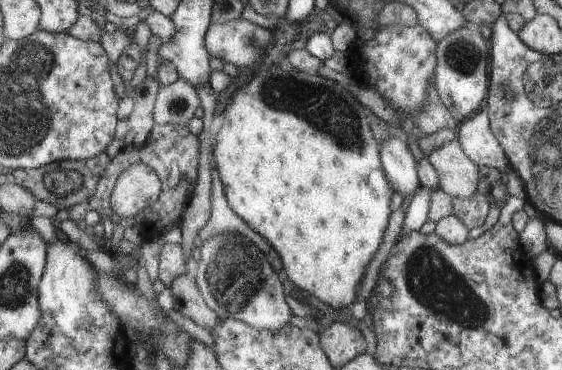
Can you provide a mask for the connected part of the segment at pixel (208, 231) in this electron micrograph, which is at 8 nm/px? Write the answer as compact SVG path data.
M215 158L213 166L212 215L209 222L201 229L198 236L199 240L196 240L195 248L197 252L200 252L204 242L213 235L225 234L227 231L235 231L236 233L247 235L250 241L255 242L265 255L270 256L268 259L272 262L271 265L279 268L280 260L273 258L273 252L271 252L273 248L271 248L268 242L264 238L261 238L259 234L255 234L255 232L237 216L235 210L231 208L223 181L221 180L221 175L216 167Z

